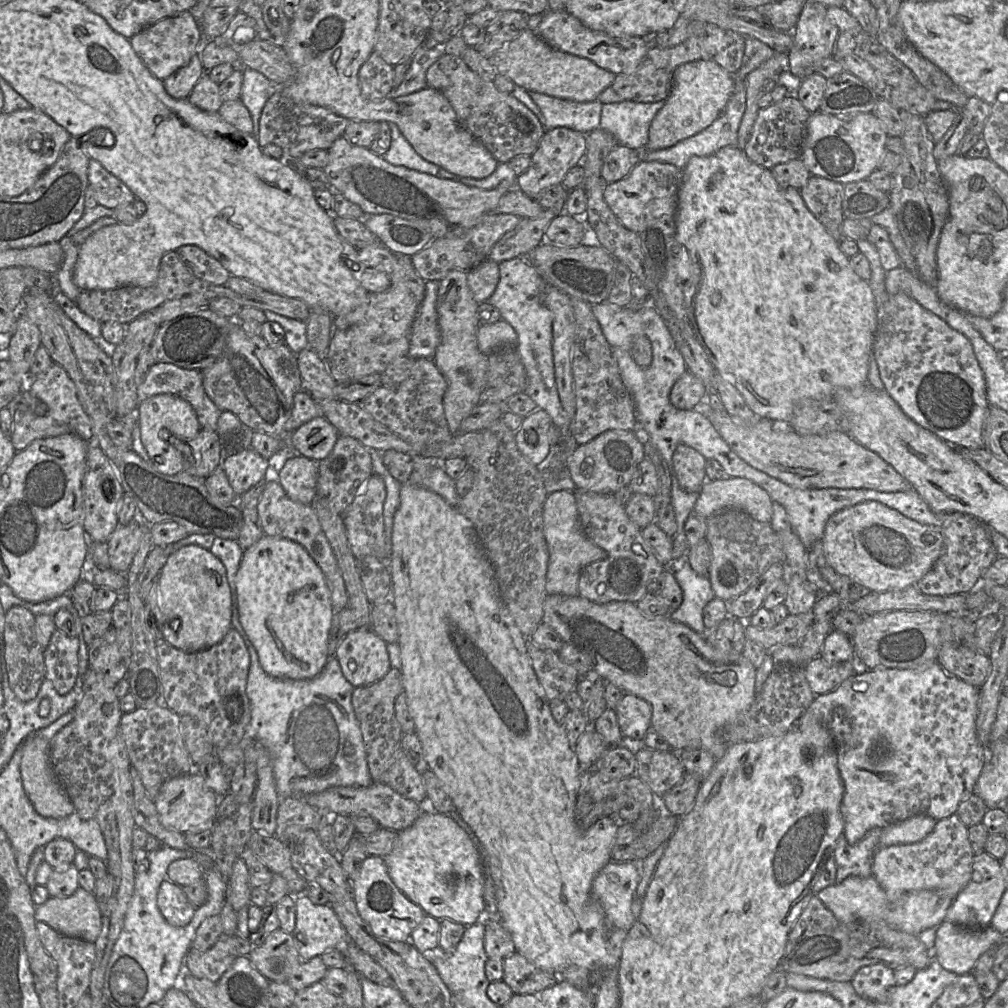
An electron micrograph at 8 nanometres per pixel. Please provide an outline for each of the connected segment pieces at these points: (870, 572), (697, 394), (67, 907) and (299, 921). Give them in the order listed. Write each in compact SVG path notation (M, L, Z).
M875 500L831 515L821 543L827 563L837 573L871 592L901 590L916 585L941 556L944 547L941 527L921 524Z
M686 371L673 385L669 400L679 410L692 410L707 398L709 388L695 375Z
M80 886L68 897L50 897L45 903L35 907L36 921L42 921L60 934L95 942L102 928L102 914L94 892Z
M307 896L295 897L296 923L291 933L302 961L341 947L349 938L329 904L316 905Z

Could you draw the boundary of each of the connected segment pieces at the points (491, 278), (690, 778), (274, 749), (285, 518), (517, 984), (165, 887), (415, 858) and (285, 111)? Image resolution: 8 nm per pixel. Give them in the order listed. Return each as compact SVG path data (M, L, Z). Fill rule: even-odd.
M488 258L467 271L468 286L479 304L490 298L498 282L499 264Z
M685 773L681 782L662 796L668 811L677 817L684 816L693 806L702 781L695 775Z
M219 537L214 539L209 550L221 560L226 568L232 599L232 627L242 637L250 655L246 694L250 701L251 721L247 727L245 738L256 739L268 750L272 759L273 773L280 799L319 793L336 786L370 786L373 781L368 769L363 737L351 703L354 687L343 676L335 655L330 656L323 670L312 679L282 679L268 675L263 670L258 653L239 620L235 577L244 551L236 541Z
M271 475L266 481L257 505L257 511L264 535L286 538L301 544L317 563L325 576L330 590L334 612L348 607L348 593L341 571L313 507L310 504L306 505L291 500L275 475Z
M517 951L503 959L503 978L514 994L540 991L553 985L558 977L547 972L525 958Z
M168 878L163 880L160 885L157 905L165 920L175 927L187 925L196 910L186 897L182 887Z
M422 813L409 828L398 833L392 851L384 861L396 887L425 913L438 920L449 919L465 927L475 924L484 910L483 867L479 851L469 835L448 814Z
M274 88L263 107L256 139L261 148L268 144L279 146L283 150L282 159L300 158L311 150L328 150L337 138L343 136L349 121L325 107L294 102L285 97L279 88Z

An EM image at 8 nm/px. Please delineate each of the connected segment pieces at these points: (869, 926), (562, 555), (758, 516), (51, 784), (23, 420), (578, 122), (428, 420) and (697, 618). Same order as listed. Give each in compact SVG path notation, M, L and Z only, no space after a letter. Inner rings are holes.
M814 894L788 934L778 968L786 973L848 982L863 966L879 963L892 970L904 966L913 966L919 970L926 968L932 959L932 951L922 943L918 936L903 932L876 919L841 922Z
M559 490L547 495L543 506L543 532L549 551L545 584L547 594L578 596L581 571L590 563L603 559L605 551L583 532L574 492Z
M725 476L718 480L706 480L698 494L693 512L706 519L719 510L737 508L759 522L771 522L771 497L747 478Z
M31 735L22 744L20 772L24 791L36 812L45 818L63 818L75 812L75 807L64 787L57 779L49 758L50 741Z
M53 363L44 375L31 379L25 389L43 401L48 406L48 412L45 416L37 416L26 405L13 404L14 429L10 439L17 452L27 448L35 440L63 434L74 434L86 442L93 442L91 420L78 399L75 383L63 367Z
M528 92L544 117L545 122L543 127L545 131L557 127L565 127L588 134L600 128L603 103L598 100L576 102L539 92Z
M417 358L417 359L414 359L414 364L413 364L413 366L410 370L409 377L406 380L404 380L396 389L391 389L391 388L388 388L386 386L380 386L379 388L377 388L374 392L369 394L366 398L364 398L358 404L361 404L361 406L368 413L370 413L371 416L376 421L382 423L383 425L388 427L392 432L394 432L399 437L401 437L404 441L409 443L419 455L421 455L423 457L433 457L433 456L424 456L422 454L422 451L423 451L424 447L426 447L428 445L432 445L434 443L447 442L452 437L452 434L451 434L451 432L449 431L449 428L448 428L447 420L445 418L444 409L443 409L443 395L446 391L446 388L447 388L447 381L446 381L445 377L442 375L442 373L439 371L437 366L435 365L434 361L432 359L428 359L428 358Z
M686 560L673 562L670 567L682 590L683 599L678 608L670 611L669 617L701 635L705 631L703 608L715 597L709 578L697 574Z

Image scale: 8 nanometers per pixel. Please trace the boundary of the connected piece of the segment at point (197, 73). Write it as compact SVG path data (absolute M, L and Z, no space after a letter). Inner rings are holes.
M199 53L195 54L189 63L163 80L166 92L174 99L186 99L193 87L204 75Z

